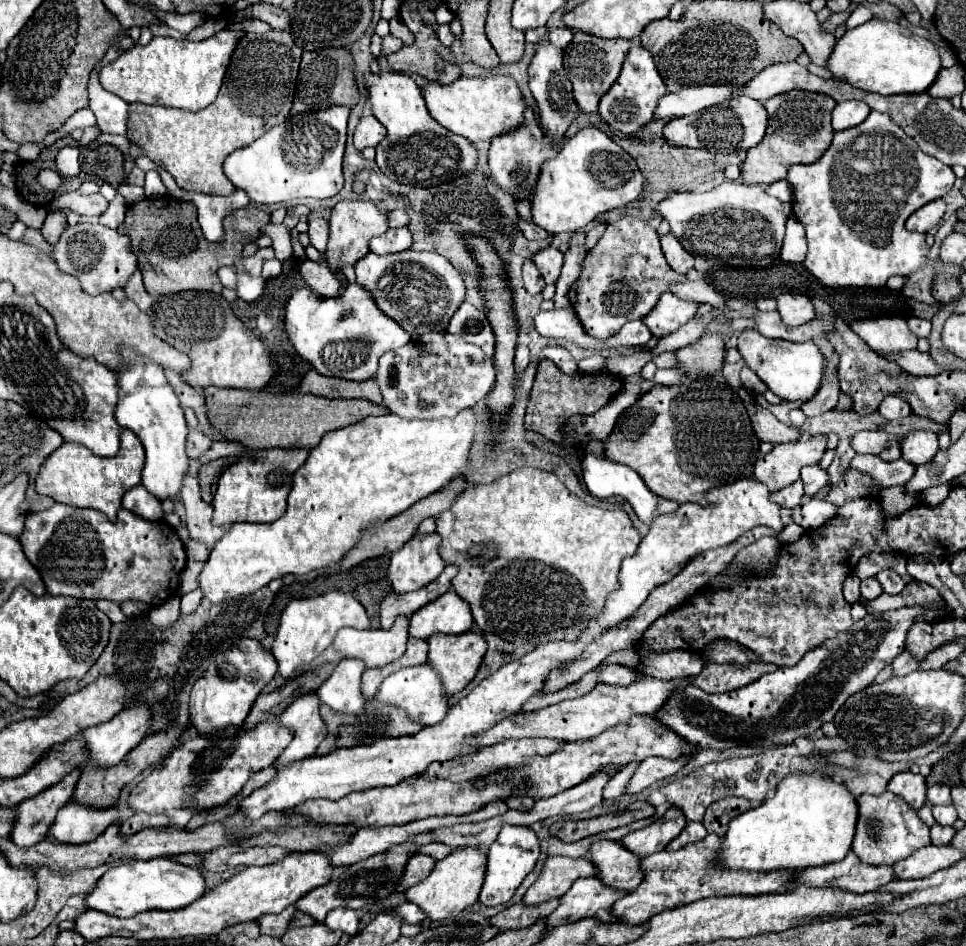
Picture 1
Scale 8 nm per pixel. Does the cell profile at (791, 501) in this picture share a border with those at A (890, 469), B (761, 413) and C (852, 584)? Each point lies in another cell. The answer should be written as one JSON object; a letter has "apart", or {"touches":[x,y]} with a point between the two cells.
{"A":"apart","B":"apart","C":"apart"}

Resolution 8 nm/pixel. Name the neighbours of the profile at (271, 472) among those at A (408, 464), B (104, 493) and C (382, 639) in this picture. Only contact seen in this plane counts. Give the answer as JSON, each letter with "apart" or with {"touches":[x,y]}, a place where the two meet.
{"A":{"touches":[286,500]},"B":"apart","C":"apart"}

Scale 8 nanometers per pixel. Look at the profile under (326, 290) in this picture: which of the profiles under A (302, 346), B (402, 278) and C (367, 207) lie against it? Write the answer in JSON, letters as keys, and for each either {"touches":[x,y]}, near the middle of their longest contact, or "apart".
{"A":{"touches":[319,294]},"B":"apart","C":{"touches":[331,268]}}

